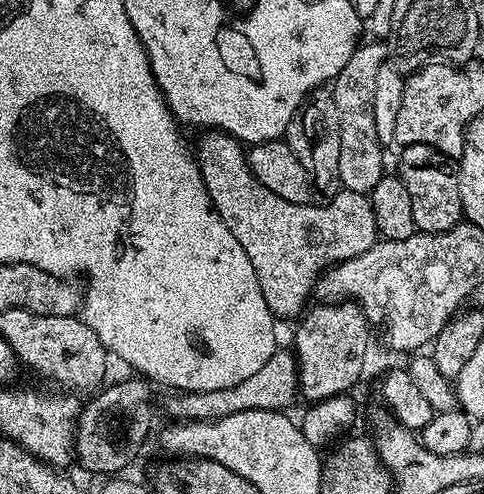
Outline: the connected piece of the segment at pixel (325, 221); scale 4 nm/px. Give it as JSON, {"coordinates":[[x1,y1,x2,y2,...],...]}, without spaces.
{"coordinates":[[214,129,202,134,195,161,214,208,231,236,243,244,274,319,296,319,302,313,301,305,314,293,322,270,367,252,379,241,372,201,342,188,326,206,296,206,259,184,249,167,246,147,234,135]]}

